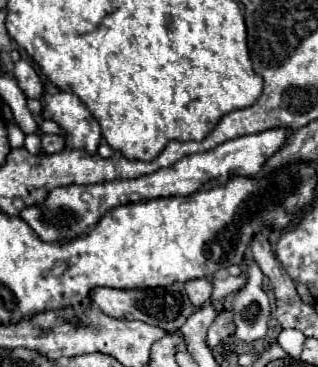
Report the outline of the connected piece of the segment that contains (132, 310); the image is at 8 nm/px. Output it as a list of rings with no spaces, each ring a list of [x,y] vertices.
[[[176,282],[176,284],[170,284],[166,288],[146,288],[146,290],[138,290],[138,288],[132,288],[132,290],[118,290],[118,288],[106,288],[106,286],[100,286],[100,288],[94,288],[90,292],[90,300],[100,306],[100,310],[112,318],[118,318],[118,320],[140,320],[140,322],[146,322],[146,324],[152,324],[152,326],[160,326],[164,330],[178,330],[186,318],[194,312],[188,296],[186,296],[186,290],[184,290],[184,284]]]

